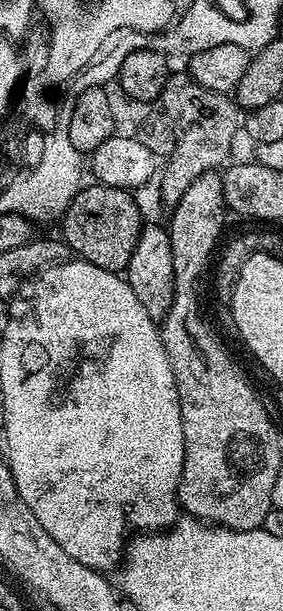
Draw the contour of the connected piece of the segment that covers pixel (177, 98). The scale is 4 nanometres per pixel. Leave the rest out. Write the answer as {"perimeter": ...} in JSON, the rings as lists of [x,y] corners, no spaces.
{"perimeter":[[[187,74],[170,75],[159,108],[170,120],[175,132],[174,152],[167,157],[159,172],[161,200],[166,204],[166,209],[171,210],[179,198],[187,194],[187,186],[191,186],[191,182],[202,172],[220,169],[226,163],[224,160],[233,148],[233,135],[239,132],[239,108],[226,93],[207,90],[207,86],[199,86],[199,82]]]}

